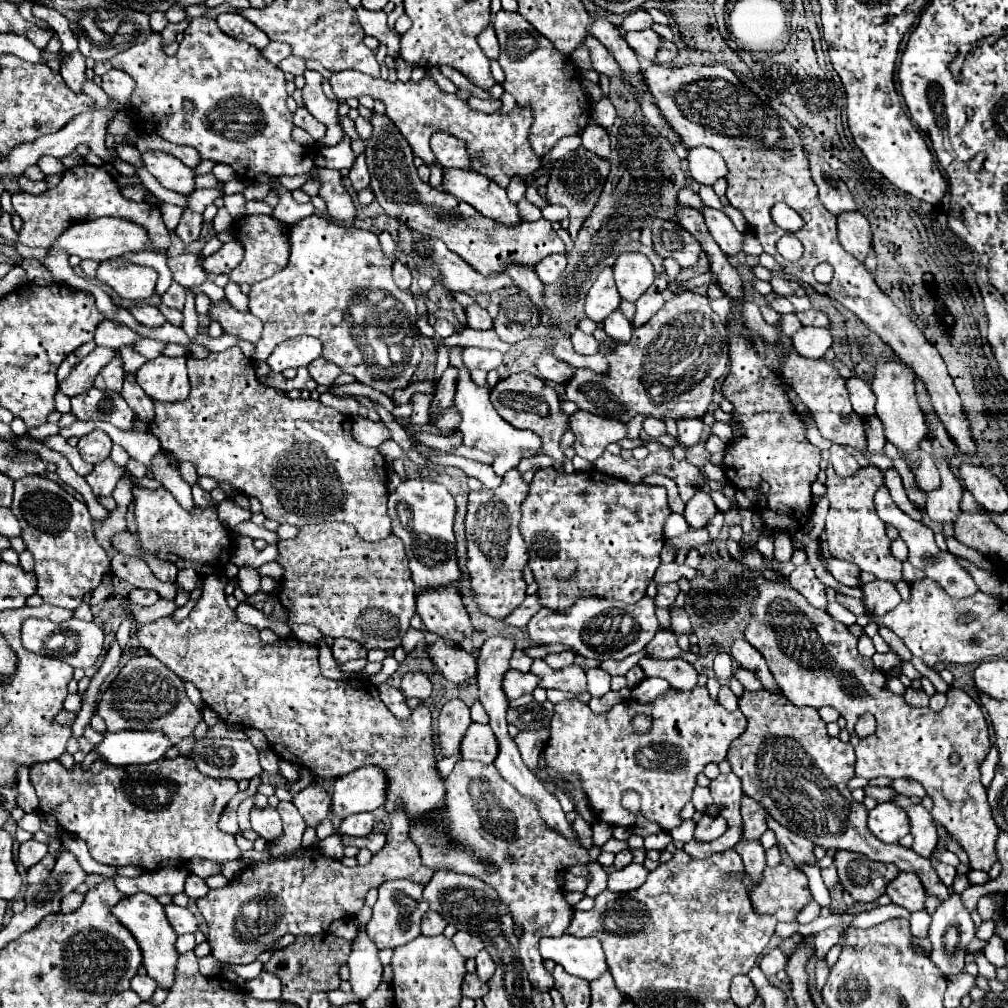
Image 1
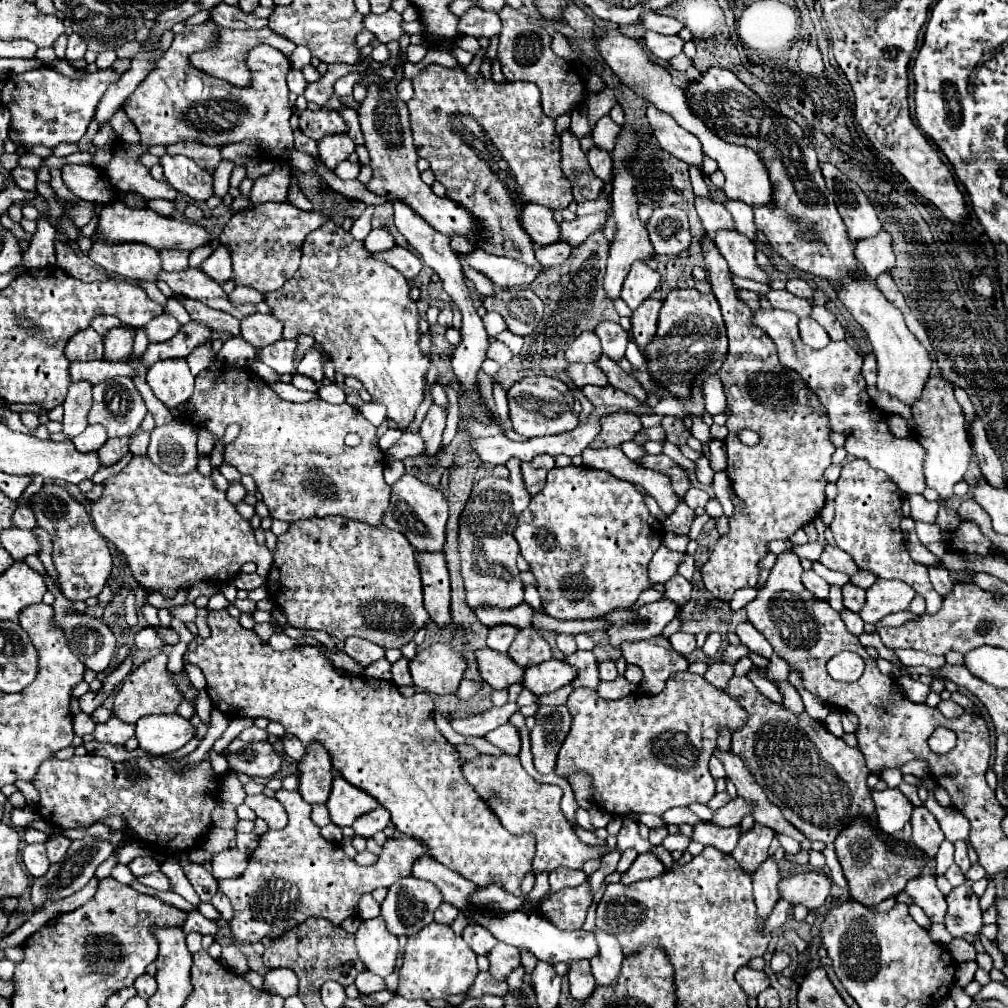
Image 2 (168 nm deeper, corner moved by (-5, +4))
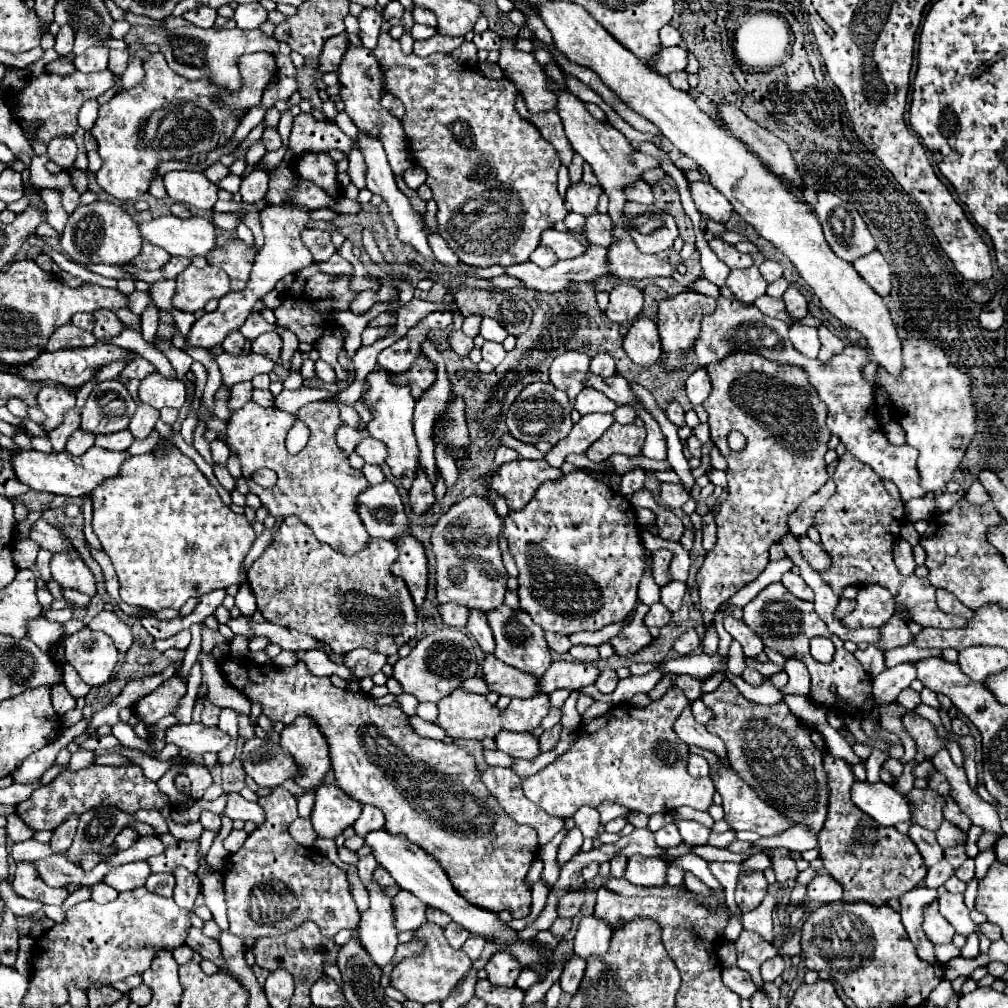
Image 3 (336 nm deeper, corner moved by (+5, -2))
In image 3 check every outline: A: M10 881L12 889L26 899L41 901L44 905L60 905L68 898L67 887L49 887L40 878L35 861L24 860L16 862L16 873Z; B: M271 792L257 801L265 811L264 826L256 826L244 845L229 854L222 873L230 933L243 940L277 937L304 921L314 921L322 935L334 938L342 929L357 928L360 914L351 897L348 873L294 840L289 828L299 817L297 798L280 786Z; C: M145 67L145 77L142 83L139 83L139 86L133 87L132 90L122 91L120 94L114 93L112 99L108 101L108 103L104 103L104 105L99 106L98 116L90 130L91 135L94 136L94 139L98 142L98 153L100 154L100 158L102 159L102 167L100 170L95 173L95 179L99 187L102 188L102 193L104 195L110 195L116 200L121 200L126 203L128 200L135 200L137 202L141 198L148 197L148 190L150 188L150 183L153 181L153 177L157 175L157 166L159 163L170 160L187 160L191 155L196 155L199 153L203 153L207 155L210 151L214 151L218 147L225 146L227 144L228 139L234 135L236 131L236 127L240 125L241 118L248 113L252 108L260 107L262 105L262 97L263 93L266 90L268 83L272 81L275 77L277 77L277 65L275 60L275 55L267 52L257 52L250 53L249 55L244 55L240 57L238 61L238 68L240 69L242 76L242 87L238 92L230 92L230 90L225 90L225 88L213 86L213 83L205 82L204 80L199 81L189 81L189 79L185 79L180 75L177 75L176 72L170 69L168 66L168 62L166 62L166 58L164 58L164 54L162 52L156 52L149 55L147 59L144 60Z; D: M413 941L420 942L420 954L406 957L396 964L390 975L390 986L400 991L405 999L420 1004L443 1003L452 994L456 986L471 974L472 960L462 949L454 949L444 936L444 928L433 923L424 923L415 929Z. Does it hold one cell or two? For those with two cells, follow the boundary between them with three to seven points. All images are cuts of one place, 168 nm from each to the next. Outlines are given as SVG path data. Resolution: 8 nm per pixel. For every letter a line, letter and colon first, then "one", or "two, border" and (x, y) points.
A: one
B: one
C: one
D: one

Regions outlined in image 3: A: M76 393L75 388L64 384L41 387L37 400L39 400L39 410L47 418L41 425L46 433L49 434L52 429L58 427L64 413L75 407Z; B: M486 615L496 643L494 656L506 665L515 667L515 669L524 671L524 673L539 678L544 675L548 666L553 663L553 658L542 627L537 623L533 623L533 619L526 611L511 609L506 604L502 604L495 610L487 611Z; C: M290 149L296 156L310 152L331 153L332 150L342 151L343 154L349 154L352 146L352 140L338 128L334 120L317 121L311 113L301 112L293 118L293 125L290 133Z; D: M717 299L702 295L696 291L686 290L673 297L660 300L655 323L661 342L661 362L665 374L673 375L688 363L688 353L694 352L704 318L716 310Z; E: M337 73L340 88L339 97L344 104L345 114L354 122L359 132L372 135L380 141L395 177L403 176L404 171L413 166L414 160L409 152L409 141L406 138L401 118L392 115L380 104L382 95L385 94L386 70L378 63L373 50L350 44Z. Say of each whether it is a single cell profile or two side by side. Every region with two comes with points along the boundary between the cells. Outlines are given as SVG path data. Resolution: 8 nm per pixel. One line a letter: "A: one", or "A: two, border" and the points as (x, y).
A: one
B: one
C: one
D: one
E: one

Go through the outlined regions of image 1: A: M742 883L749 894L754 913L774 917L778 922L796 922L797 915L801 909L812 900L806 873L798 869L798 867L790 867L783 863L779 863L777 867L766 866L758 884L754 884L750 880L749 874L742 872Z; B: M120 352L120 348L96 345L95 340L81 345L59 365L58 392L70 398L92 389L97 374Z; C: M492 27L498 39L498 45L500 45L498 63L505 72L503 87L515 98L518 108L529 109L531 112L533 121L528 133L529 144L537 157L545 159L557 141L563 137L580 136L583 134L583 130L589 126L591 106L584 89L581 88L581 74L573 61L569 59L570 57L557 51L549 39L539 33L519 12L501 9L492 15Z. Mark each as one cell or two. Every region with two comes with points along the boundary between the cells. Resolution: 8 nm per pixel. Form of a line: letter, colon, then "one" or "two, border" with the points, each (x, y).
A: one
B: two, border (96, 345), (77, 364), (59, 382)
C: one

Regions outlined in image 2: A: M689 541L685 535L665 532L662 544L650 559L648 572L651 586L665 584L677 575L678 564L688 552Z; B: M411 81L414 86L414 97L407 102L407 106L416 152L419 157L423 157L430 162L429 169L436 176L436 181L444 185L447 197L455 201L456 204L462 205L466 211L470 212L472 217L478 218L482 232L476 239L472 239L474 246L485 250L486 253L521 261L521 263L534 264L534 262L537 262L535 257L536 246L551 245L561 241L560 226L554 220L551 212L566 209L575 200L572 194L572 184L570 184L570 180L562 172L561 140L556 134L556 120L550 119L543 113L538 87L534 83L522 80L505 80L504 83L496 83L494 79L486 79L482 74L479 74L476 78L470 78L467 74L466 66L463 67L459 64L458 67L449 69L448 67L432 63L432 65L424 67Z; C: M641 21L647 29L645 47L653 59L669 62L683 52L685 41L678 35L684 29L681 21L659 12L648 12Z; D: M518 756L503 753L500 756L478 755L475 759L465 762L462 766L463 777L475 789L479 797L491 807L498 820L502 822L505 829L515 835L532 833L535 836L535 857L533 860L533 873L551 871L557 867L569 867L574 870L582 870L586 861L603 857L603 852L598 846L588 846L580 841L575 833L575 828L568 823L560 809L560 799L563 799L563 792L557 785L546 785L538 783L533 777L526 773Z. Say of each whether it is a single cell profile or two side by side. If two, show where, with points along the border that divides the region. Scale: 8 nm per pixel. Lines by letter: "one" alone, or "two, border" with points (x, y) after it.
A: two, border (663, 541), (672, 550), (684, 553)
B: two, border (550, 212), (545, 206), (536, 202), (529, 202), (521, 209), (521, 226), (536, 245)
C: two, border (647, 30), (662, 34), (677, 35)
D: one

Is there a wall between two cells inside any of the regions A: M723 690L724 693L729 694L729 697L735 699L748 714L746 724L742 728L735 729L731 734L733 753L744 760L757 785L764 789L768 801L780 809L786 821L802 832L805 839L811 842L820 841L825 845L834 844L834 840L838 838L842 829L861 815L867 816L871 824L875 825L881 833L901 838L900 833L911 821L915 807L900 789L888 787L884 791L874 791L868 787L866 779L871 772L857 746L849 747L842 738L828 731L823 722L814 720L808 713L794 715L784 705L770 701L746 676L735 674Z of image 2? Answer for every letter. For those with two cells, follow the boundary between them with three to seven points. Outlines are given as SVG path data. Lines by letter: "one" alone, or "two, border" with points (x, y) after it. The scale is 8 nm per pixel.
A: two, border (872, 790), (870, 795), (874, 805), (876, 826)

